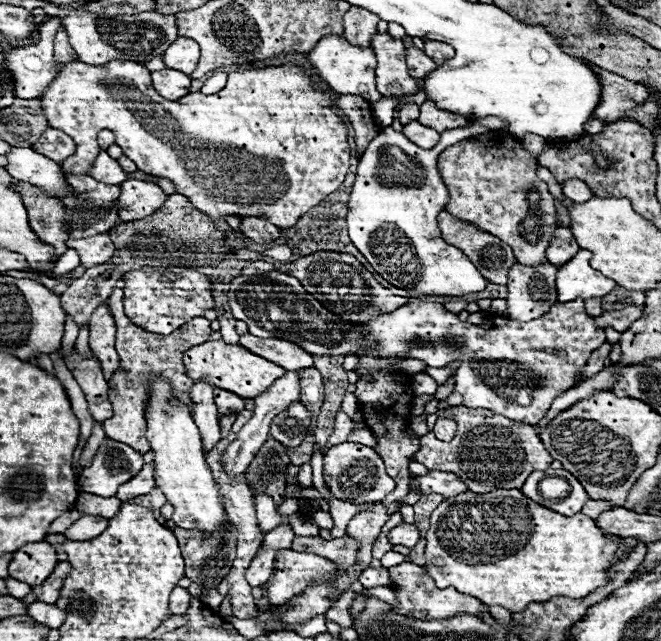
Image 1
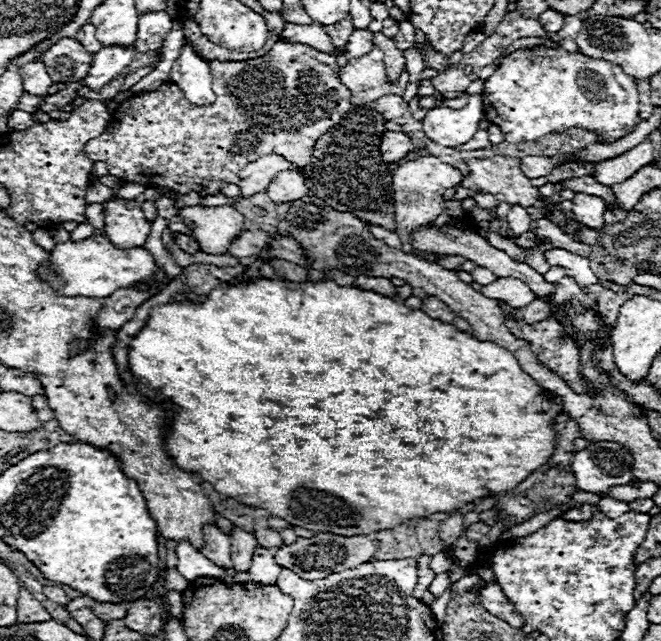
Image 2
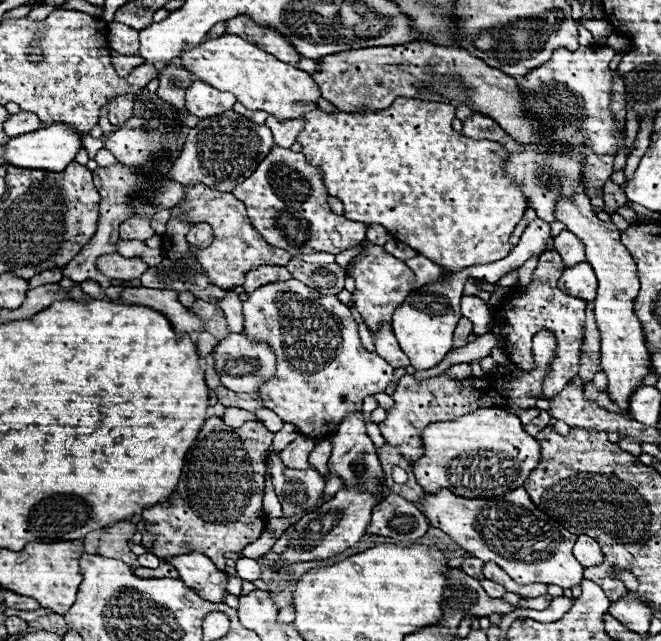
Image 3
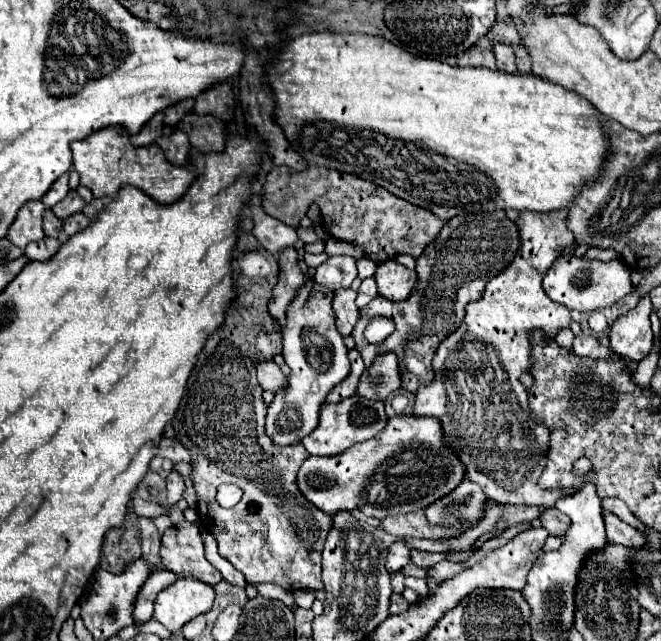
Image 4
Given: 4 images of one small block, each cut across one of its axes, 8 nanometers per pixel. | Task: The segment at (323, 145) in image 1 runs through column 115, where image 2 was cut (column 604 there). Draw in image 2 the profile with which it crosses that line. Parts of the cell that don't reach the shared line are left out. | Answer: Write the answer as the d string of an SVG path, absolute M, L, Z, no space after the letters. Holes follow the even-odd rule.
M560 46L520 48L508 54L500 68L484 82L482 104L486 120L496 124L510 144L538 140L568 128L602 132L608 142L614 142L632 132L640 118L634 76L612 62L566 52Z

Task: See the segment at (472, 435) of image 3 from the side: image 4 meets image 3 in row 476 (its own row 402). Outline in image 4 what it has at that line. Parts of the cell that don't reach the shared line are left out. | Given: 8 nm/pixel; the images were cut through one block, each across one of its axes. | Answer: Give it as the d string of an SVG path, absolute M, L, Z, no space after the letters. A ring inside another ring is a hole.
M554 210L554 212L520 212L516 218L516 226L520 232L522 248L514 256L514 262L502 270L502 274L494 276L482 294L480 300L470 302L466 306L464 324L460 328L462 338L444 338L436 350L432 360L434 380L416 392L414 414L416 416L434 416L440 420L444 428L444 440L452 446L460 460L466 466L466 478L476 482L490 500L500 504L534 504L552 508L560 498L562 492L556 490L540 490L538 478L546 466L548 454L548 428L536 424L532 412L528 408L528 394L526 388L520 384L520 374L530 370L530 340L528 332L534 328L542 328L546 338L554 338L562 326L570 324L570 310L566 306L552 302L546 298L542 290L542 278L558 258L564 248L570 248L574 242L574 234L566 228L566 214L568 210Z

